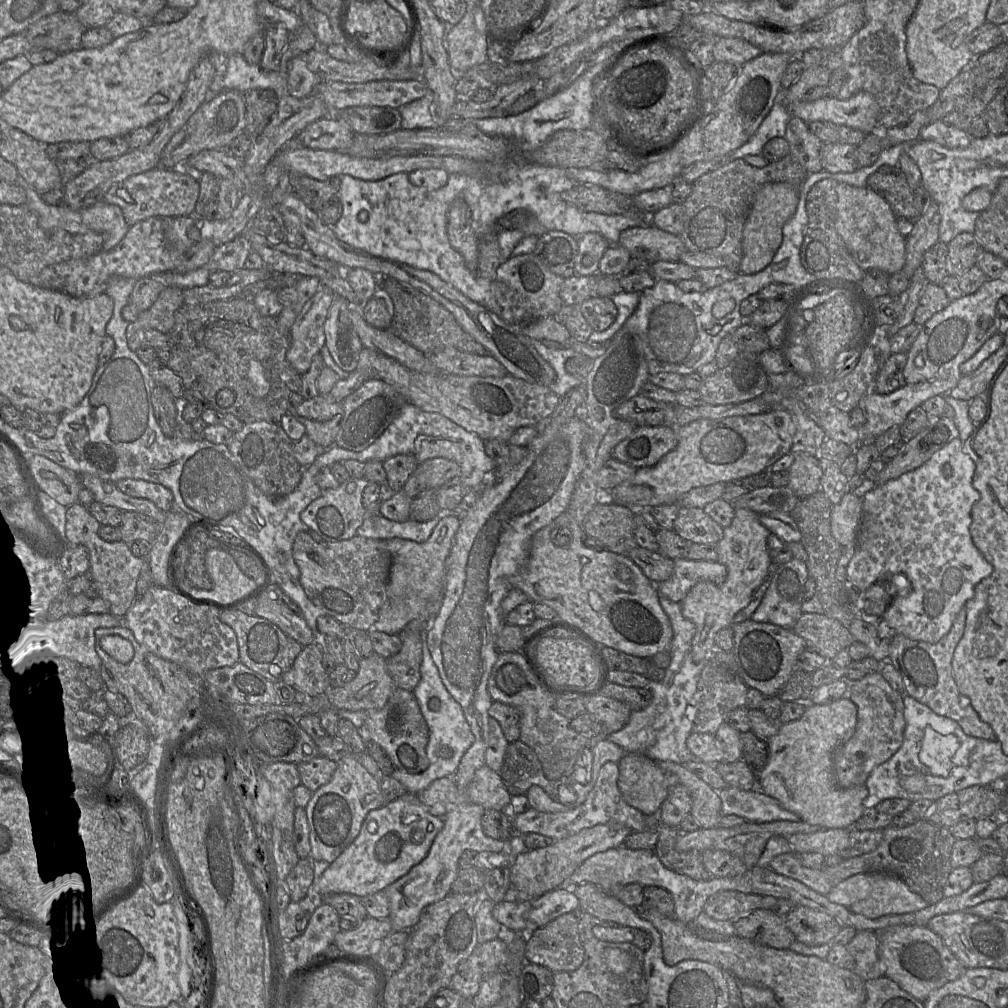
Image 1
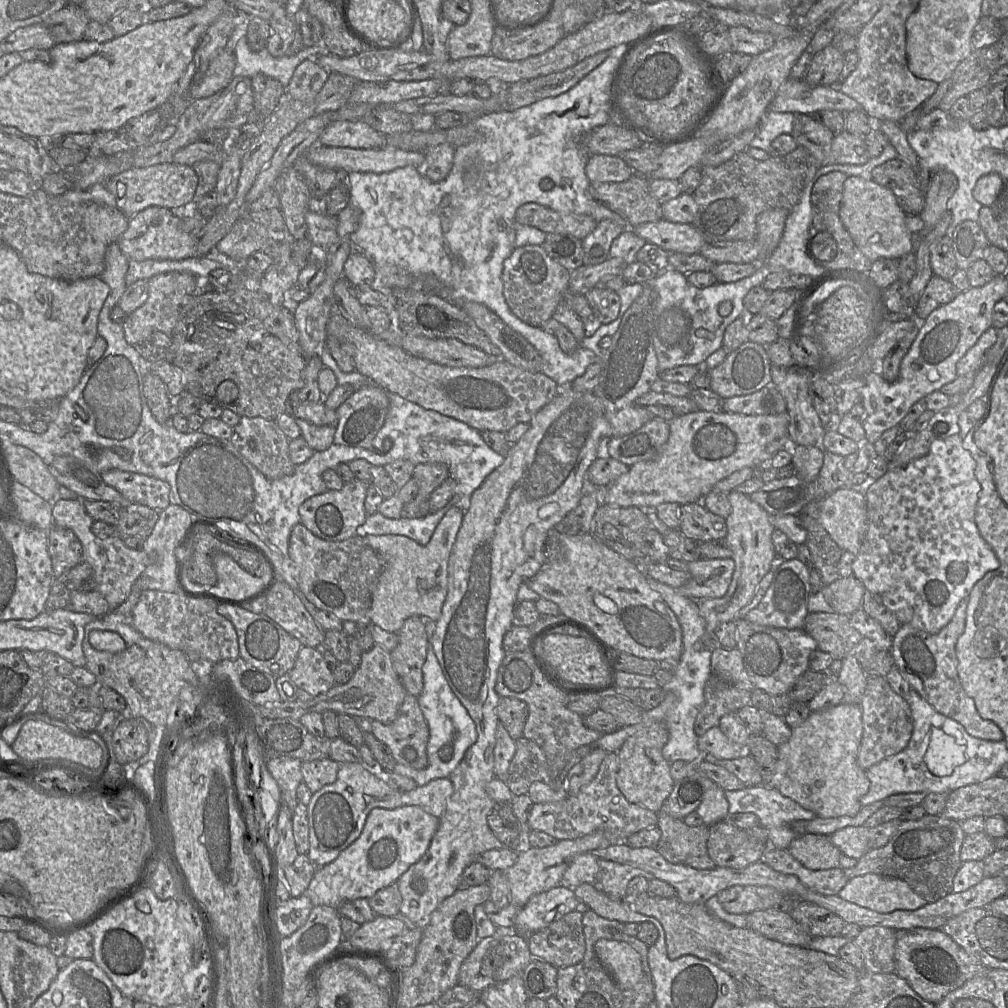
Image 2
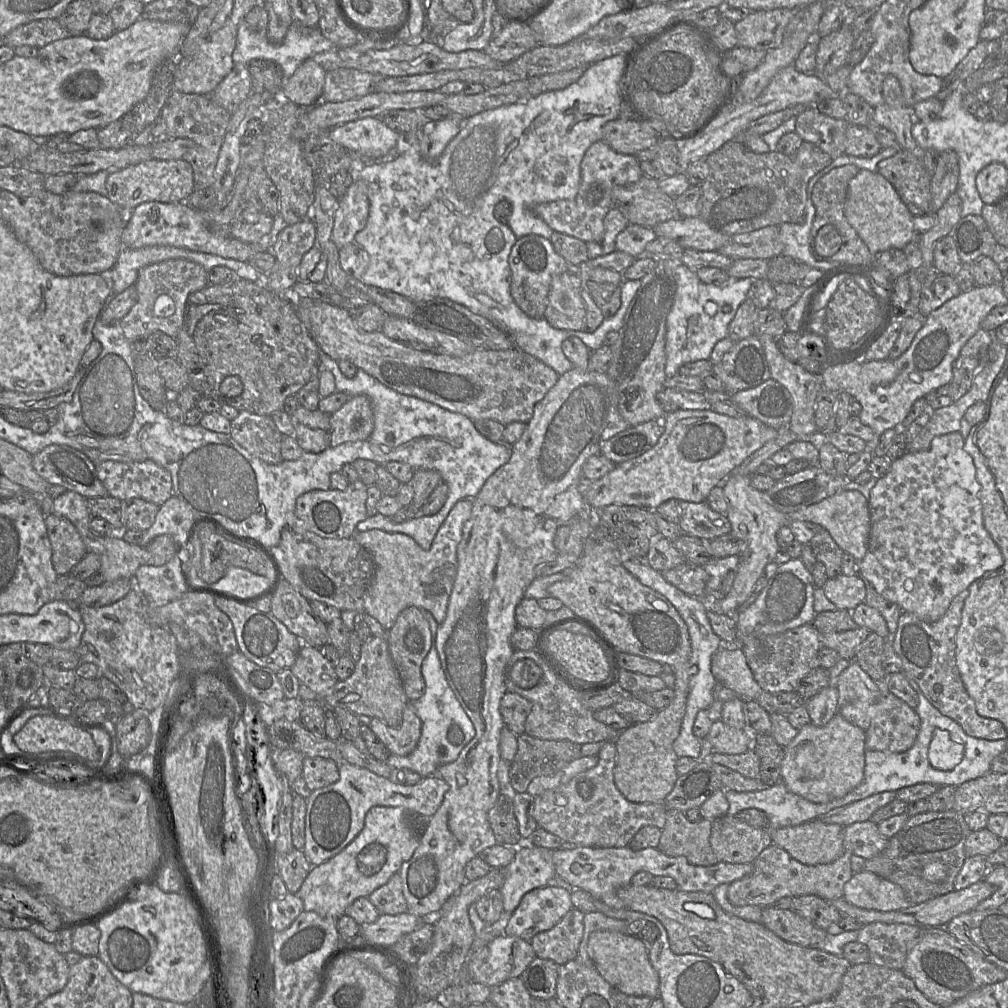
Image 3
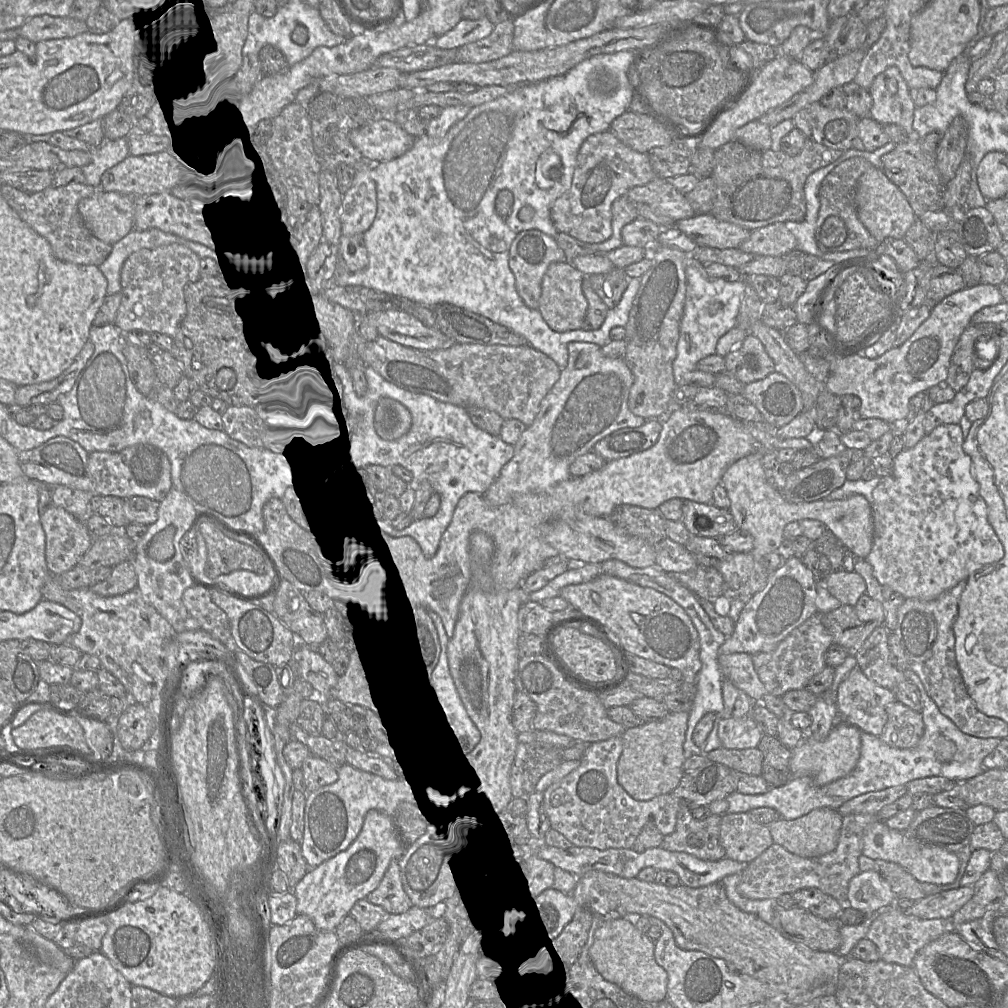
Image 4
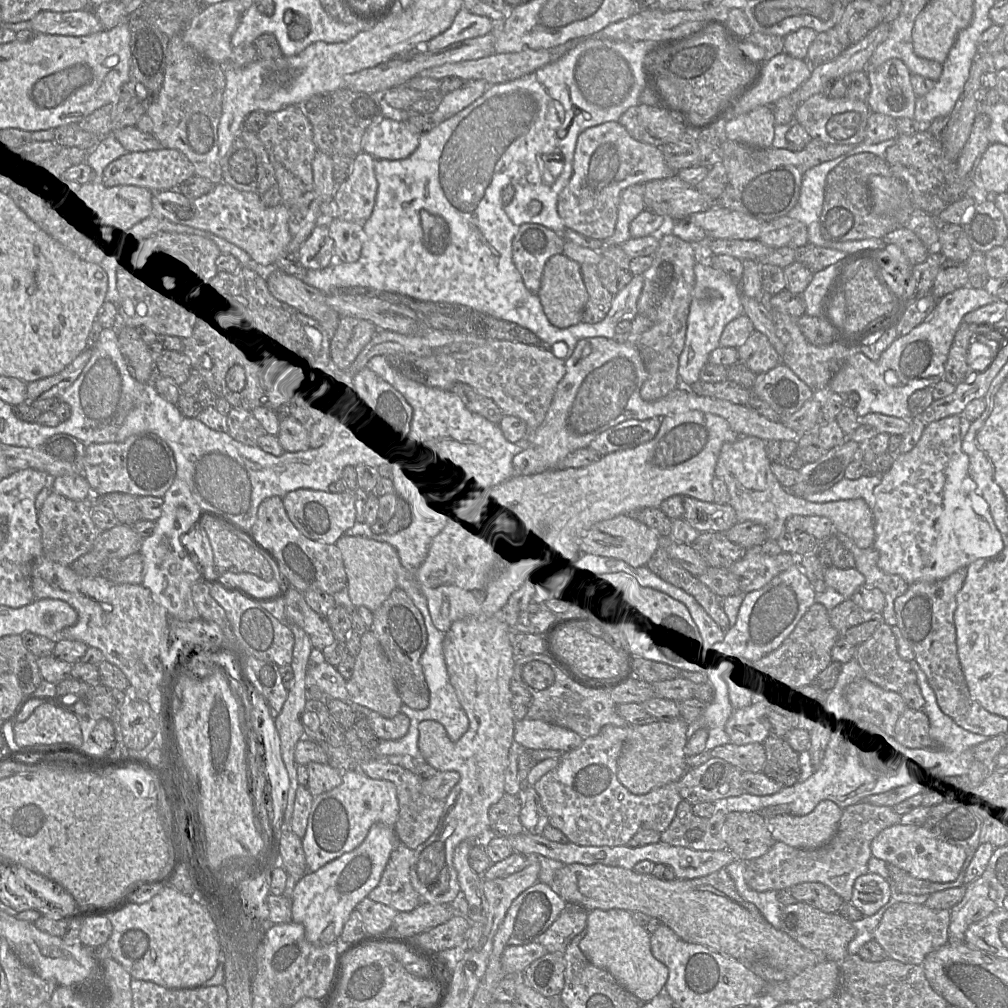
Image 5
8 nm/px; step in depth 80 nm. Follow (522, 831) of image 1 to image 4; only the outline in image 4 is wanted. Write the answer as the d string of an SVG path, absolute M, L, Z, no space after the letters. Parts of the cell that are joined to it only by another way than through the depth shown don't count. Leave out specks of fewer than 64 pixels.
M618 736L589 744L580 759L580 765L542 792L541 806L551 828L562 834L573 846L599 850L629 849L648 822L653 822L663 836L673 832L680 801L671 793L647 801L634 800L617 781L617 761L622 749L622 739Z

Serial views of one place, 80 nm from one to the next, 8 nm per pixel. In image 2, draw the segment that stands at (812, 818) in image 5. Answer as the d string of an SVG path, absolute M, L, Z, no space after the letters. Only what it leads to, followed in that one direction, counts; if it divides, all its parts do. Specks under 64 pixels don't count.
M811 833L796 836L787 851L810 870L839 867L842 854L831 842L829 835Z

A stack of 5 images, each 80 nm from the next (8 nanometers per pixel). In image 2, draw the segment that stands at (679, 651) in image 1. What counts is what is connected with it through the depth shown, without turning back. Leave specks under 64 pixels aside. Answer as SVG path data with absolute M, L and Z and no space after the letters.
M646 574L650 587L659 592L666 604L674 612L682 629L683 652L678 661L678 666L670 682L662 686L666 696L655 708L644 711L641 722L629 726L619 727L616 731L602 735L593 748L600 748L607 752L617 752L625 740L654 722L664 722L669 738L662 749L662 756L669 763L682 760L687 763L705 759L705 753L698 748L698 736L694 731L696 716L704 703L704 686L711 676L711 655L719 647L715 633L706 631L706 622L699 613L698 602L679 594L674 588L665 585Z

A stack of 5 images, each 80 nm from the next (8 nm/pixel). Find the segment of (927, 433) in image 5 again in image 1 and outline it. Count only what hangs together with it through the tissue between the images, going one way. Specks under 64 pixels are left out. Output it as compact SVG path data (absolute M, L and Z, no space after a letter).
M958 437L937 451L919 468L896 479L876 485L864 495L862 498L862 519L857 534L855 552L847 567L847 583L859 592L855 598L856 612L882 617L898 634L912 640L936 643L949 633L959 611L974 596L976 586L993 572L993 566L975 546L970 532L972 508L979 499L979 492L973 485L975 469L974 461L964 453L963 442Z

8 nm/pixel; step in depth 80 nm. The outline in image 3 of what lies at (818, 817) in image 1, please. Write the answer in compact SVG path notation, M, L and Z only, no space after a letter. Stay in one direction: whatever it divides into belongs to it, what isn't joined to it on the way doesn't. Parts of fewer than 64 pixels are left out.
M837 713L826 725L815 726L811 722L798 730L796 737L784 749L781 763L781 782L786 788L811 802L827 803L841 798L856 788L864 779L865 732Z

